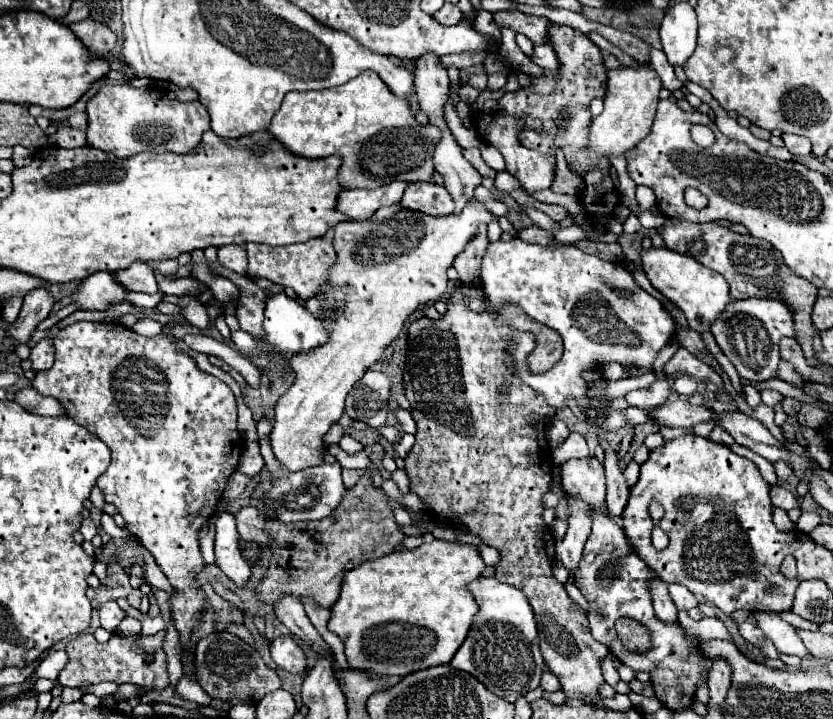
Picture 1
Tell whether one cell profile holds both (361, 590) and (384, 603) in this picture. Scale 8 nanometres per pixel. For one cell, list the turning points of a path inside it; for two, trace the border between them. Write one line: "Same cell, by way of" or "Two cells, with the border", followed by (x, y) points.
Same cell, by way of (375, 596)

